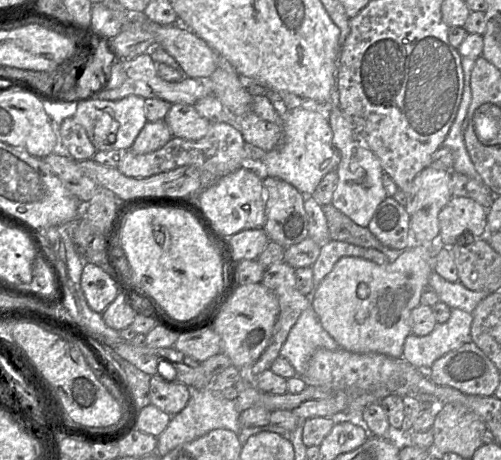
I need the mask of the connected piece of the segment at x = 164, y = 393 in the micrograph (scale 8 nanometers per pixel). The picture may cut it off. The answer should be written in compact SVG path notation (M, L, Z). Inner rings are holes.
M159 375L150 379L151 404L171 416L182 411L187 405L192 389L183 383L165 381Z

